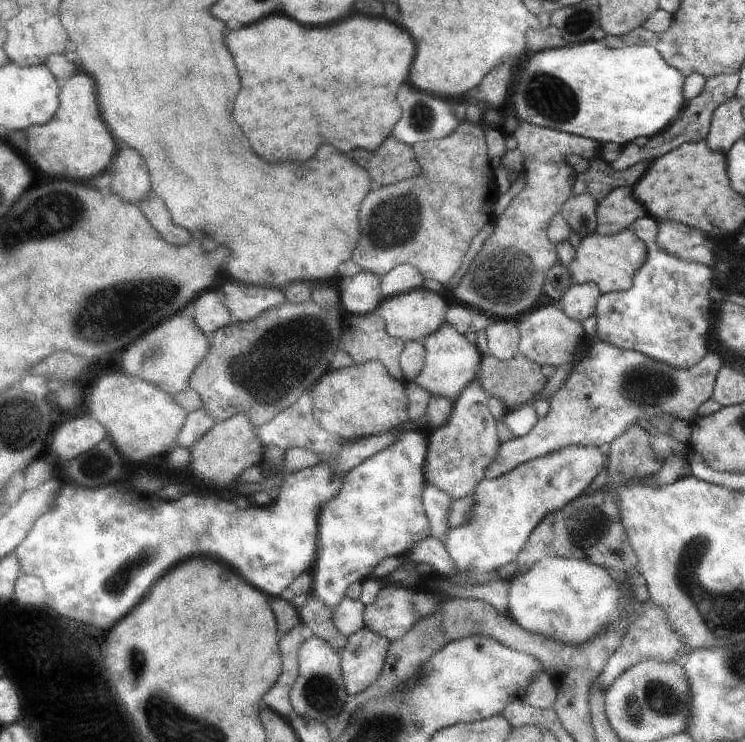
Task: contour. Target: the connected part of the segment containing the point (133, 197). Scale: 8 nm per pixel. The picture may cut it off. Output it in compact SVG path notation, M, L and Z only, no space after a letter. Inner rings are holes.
M126 148L118 154L115 173L114 192L126 198L126 202L142 204L151 198L150 170L144 156L140 156L136 150Z

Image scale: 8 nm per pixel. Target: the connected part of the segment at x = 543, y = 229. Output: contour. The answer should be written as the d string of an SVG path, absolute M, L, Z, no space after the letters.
M520 121L512 135L516 148L522 154L522 172L525 177L523 190L512 198L506 210L496 218L491 236L482 249L471 256L471 264L454 292L452 299L473 312L488 318L522 318L524 314L542 306L542 294L546 294L546 278L561 262L558 259L558 243L548 238L550 222L573 196L578 181L578 170L567 162L569 156L584 159L602 157L603 144L593 139L572 135L549 127L538 127Z

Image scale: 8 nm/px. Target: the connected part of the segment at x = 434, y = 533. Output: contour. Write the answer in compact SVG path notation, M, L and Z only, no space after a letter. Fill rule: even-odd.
M426 486L424 491L425 514L430 522L430 537L446 544L449 533L449 511L453 506L453 498L440 487Z

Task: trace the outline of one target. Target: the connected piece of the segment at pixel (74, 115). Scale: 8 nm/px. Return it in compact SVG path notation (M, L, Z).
M88 74L70 77L61 90L61 109L58 116L50 124L29 128L28 138L28 148L34 162L38 162L52 176L62 178L74 176L74 170L78 174L78 180L92 180L96 176L102 176L108 166L113 165L118 152L118 144L100 112L96 82Z

